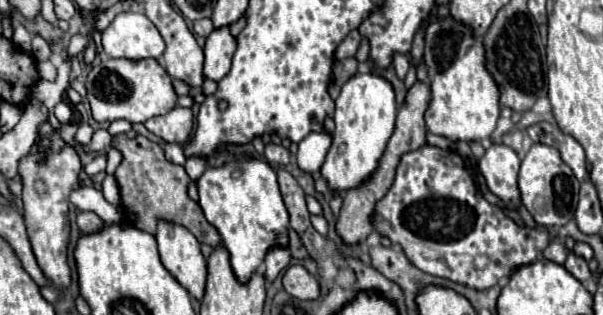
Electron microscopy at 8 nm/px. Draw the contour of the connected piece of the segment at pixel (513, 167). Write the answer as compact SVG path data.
M491 145L479 161L479 171L487 181L491 193L495 193L505 209L517 211L519 199L519 157L507 145Z

